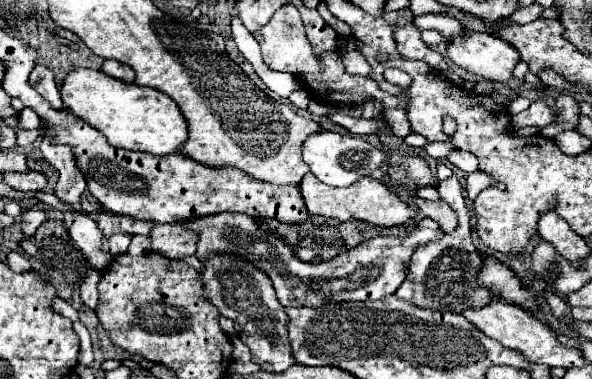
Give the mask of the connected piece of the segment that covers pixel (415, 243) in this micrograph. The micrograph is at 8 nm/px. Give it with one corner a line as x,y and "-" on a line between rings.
216,213
206,217
194,217
180,221
182,229
194,231
198,235
196,257
206,261
216,253
234,253
244,255
248,263
254,263
256,269
264,271
278,293
278,299
284,307
322,307
328,303
340,301
376,301
392,295
408,275
410,257
420,245
442,239
446,233
436,221
422,219
416,229
406,237
374,237
358,247
336,255
330,261
304,263
300,261
288,243
276,237
272,231
260,227
260,223
242,213

